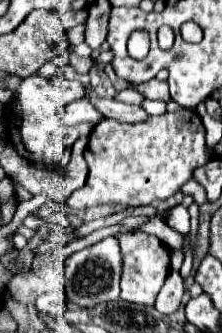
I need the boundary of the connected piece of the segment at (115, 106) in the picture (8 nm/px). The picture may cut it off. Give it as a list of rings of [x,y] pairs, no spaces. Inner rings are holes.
[[[92,87],[86,89],[86,95],[90,95],[92,103],[98,107],[98,111],[104,117],[112,117],[112,119],[122,121],[122,123],[144,123],[150,117],[142,105],[128,105],[128,103],[122,103],[116,99],[100,99],[92,91]]]

